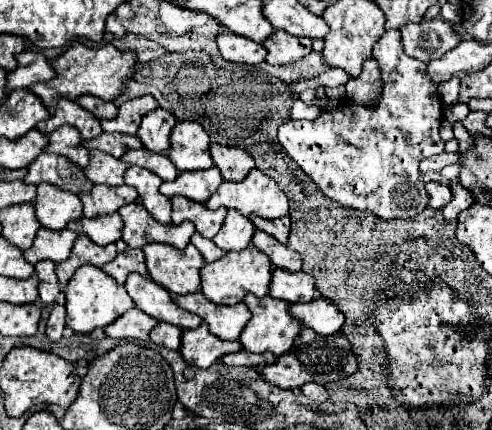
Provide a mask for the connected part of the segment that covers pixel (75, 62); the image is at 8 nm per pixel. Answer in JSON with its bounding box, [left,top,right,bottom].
[27,42,137,114]

